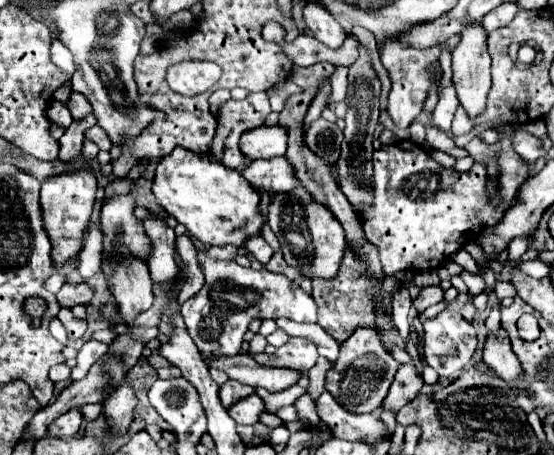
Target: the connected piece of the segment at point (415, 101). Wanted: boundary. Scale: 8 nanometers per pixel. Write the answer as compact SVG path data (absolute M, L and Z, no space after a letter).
M452 36L448 42L444 42L446 46L434 46L428 50L408 50L406 46L396 46L396 38L388 40L382 48L382 64L390 74L390 82L392 82L392 90L390 90L390 98L388 98L388 114L390 118L398 124L408 128L416 116L422 112L424 100L430 94L430 88L434 86L434 72L432 68L440 62L440 54L442 50L454 52L456 44L460 42L460 36Z

